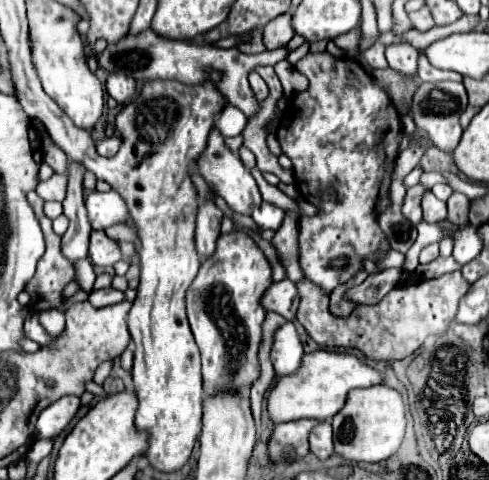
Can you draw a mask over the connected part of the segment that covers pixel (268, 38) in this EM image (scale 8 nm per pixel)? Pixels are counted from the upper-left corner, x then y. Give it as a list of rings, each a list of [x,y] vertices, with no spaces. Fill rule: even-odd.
[[[292,11],[278,15],[274,21],[270,21],[262,31],[262,41],[266,49],[278,49],[284,47],[294,37],[294,27],[290,25]]]

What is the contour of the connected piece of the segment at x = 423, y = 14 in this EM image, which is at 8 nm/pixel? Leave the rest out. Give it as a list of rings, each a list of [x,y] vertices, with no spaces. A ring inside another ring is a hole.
[[[422,7],[420,11],[410,13],[408,17],[410,17],[412,25],[414,25],[418,31],[428,31],[428,29],[434,27],[434,19],[430,17],[430,9],[426,9],[426,7]]]

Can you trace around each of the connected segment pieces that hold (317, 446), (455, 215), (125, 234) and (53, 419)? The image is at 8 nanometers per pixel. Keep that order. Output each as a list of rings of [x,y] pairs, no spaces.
[[[320,423],[310,433],[310,451],[320,459],[326,461],[334,455],[334,441],[332,441],[332,427],[330,423]]]
[[[454,193],[448,199],[448,219],[452,223],[456,223],[456,229],[460,229],[468,223],[468,211],[470,211],[470,199],[466,195]]]
[[[116,224],[115,226],[106,228],[104,231],[108,237],[117,241],[134,243],[138,239],[136,229],[134,227],[128,227],[124,224]]]
[[[66,395],[58,399],[56,403],[48,405],[36,423],[36,441],[38,439],[56,439],[74,419],[76,411],[80,407],[80,397]]]

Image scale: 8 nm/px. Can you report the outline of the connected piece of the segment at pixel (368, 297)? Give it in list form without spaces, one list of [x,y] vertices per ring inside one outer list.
[[[390,268],[371,274],[364,283],[348,289],[344,297],[361,305],[374,305],[398,284],[402,272],[401,269]]]

